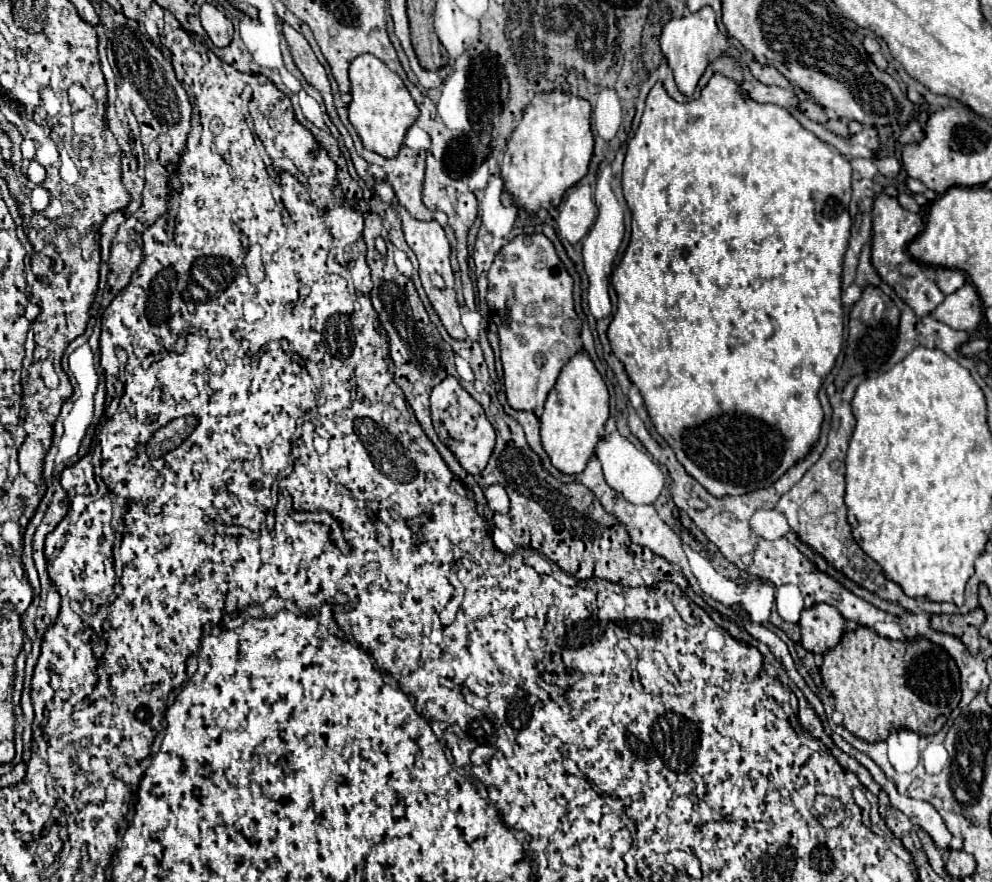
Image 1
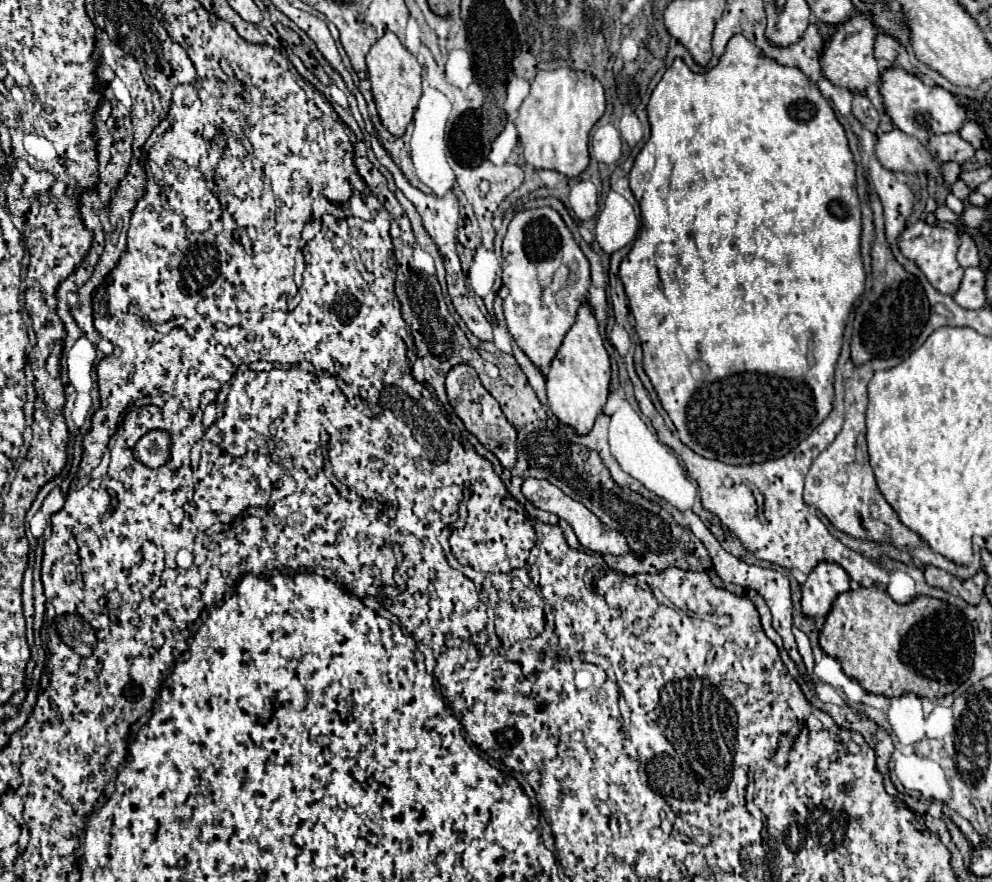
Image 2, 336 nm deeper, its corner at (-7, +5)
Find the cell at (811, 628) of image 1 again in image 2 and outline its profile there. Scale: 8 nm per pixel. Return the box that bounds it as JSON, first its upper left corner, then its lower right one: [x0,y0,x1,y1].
[802,562,850,618]

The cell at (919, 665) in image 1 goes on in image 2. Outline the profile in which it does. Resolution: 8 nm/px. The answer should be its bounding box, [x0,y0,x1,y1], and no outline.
[820,584,974,700]

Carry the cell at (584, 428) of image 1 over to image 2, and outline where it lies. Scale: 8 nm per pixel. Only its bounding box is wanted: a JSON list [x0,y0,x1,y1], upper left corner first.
[546,304,610,434]

